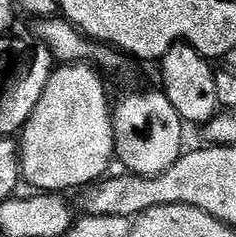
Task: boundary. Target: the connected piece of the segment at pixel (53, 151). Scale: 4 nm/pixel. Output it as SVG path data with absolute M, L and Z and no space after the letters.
M64 63L53 68L38 107L34 107L18 137L20 172L23 180L33 185L33 190L49 193L83 190L99 182L114 165L114 105L111 100L108 102L108 89L99 76L103 77L87 63Z

